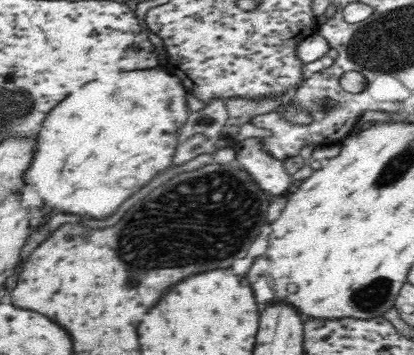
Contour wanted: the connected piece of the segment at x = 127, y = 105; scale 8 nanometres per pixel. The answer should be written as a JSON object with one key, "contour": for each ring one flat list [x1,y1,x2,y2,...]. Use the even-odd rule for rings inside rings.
{"contour":[[168,66,121,71,115,79,91,81,56,105,43,121,39,151,27,181,33,183,43,199,57,209,105,217,113,213,131,193,145,185,159,169,171,163,179,131,189,119,189,95,181,78]]}

